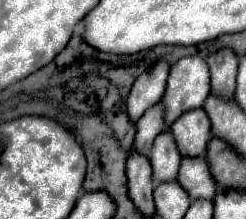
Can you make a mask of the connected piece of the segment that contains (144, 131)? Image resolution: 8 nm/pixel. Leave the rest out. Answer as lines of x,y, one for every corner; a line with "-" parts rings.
156,103
152,105
136,123
138,133
136,133
136,141
134,147
136,151
140,151
142,155
148,155
152,149
152,143
156,139
156,135
160,135
164,131
164,103

